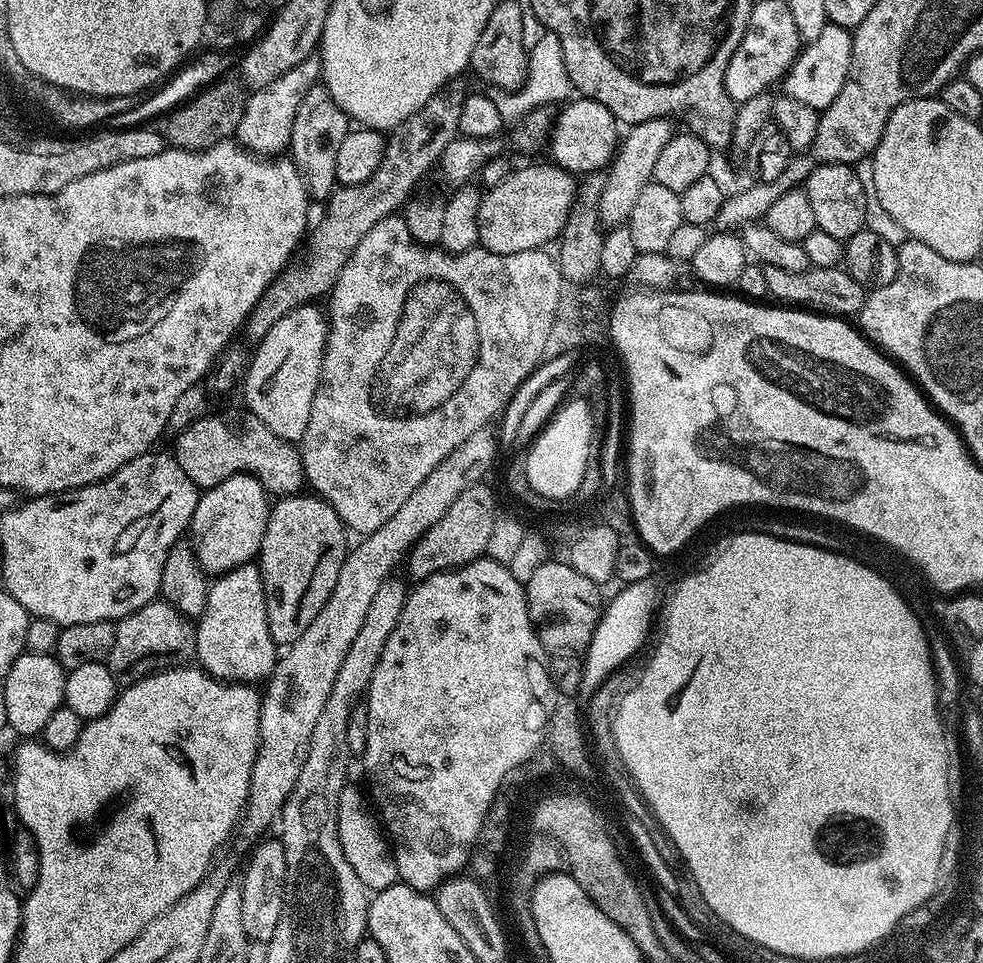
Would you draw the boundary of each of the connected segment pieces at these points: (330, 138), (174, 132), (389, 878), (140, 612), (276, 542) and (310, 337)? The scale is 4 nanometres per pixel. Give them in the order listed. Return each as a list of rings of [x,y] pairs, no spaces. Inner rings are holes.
[[[316,83],[306,90],[306,98],[302,98],[302,106],[298,106],[298,114],[294,118],[294,130],[290,134],[290,159],[300,172],[308,195],[313,201],[327,201],[336,191],[336,170],[334,165],[338,159],[338,150],[342,146],[342,138],[350,130],[347,114],[330,98],[330,90],[323,83]]]
[[[221,78],[209,84],[199,94],[192,96],[163,117],[162,131],[167,147],[181,148],[187,152],[201,152],[218,142],[235,137],[238,122],[242,122],[242,114],[246,110],[249,93],[243,83],[228,79]]]
[[[345,786],[338,798],[338,838],[342,842],[342,854],[346,854],[346,862],[350,862],[354,874],[362,878],[369,890],[378,893],[397,883],[396,858],[381,821],[370,807],[369,797],[352,787]]]
[[[162,598],[134,610],[115,621],[114,650],[106,661],[113,676],[120,682],[140,680],[165,668],[182,668],[193,663],[196,655],[196,625]]]
[[[315,494],[304,495],[279,497],[271,505],[266,534],[262,534],[258,563],[266,594],[266,622],[270,622],[270,634],[277,646],[292,645],[296,639],[302,637],[322,606],[326,606],[338,582],[338,570],[342,570],[342,562],[348,557],[350,547],[349,533],[333,508]]]
[[[303,304],[290,314],[278,318],[274,326],[255,345],[242,377],[247,411],[252,412],[278,438],[299,442],[310,422],[310,405],[318,390],[322,374],[322,358],[328,337],[328,317],[323,307]]]

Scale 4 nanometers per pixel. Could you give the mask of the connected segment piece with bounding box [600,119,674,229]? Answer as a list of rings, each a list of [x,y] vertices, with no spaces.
[[[667,119],[651,120],[641,124],[633,124],[623,133],[618,144],[618,151],[612,157],[612,162],[606,170],[606,186],[602,190],[600,199],[600,222],[605,229],[619,228],[627,225],[630,218],[630,210],[634,210],[634,202],[638,199],[638,193],[642,186],[653,183],[652,175],[654,166],[658,166],[658,154],[670,142],[674,134]]]

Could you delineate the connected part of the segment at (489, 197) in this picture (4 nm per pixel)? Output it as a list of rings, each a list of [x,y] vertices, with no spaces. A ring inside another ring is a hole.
[[[528,164],[509,171],[498,186],[487,189],[480,197],[478,210],[479,247],[494,254],[522,254],[526,250],[543,249],[555,241],[564,229],[566,218],[576,201],[578,180],[557,164]]]

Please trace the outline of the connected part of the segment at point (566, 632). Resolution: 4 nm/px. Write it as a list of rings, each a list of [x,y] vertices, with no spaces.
[[[556,558],[538,566],[537,572],[524,585],[528,613],[536,627],[542,646],[549,653],[574,652],[587,649],[599,626],[601,613],[605,609],[605,597],[600,597],[601,585],[590,582],[590,578],[578,574],[567,562],[559,564]]]

